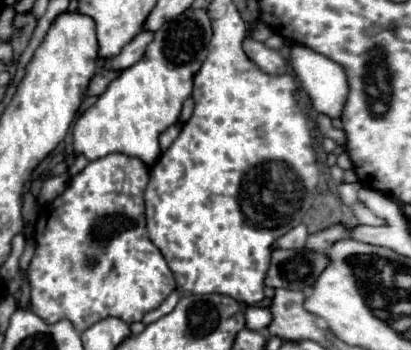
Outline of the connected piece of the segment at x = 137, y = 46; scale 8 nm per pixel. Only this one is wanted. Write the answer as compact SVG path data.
M140 32L138 36L134 36L118 56L114 58L106 58L104 60L104 68L106 70L124 70L128 66L132 66L134 62L138 62L144 56L146 46L152 42L152 32Z

